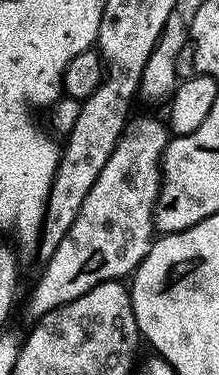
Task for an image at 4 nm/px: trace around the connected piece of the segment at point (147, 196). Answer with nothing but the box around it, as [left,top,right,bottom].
[27,117,169,320]

